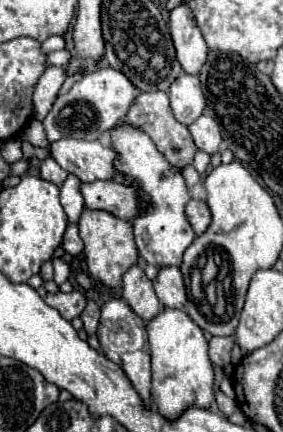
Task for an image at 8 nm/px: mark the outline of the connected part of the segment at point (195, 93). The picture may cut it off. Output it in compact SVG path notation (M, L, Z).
M181 72L169 88L169 100L173 114L181 124L189 126L195 122L195 118L199 118L205 108L205 96L201 92L199 78L195 74Z

